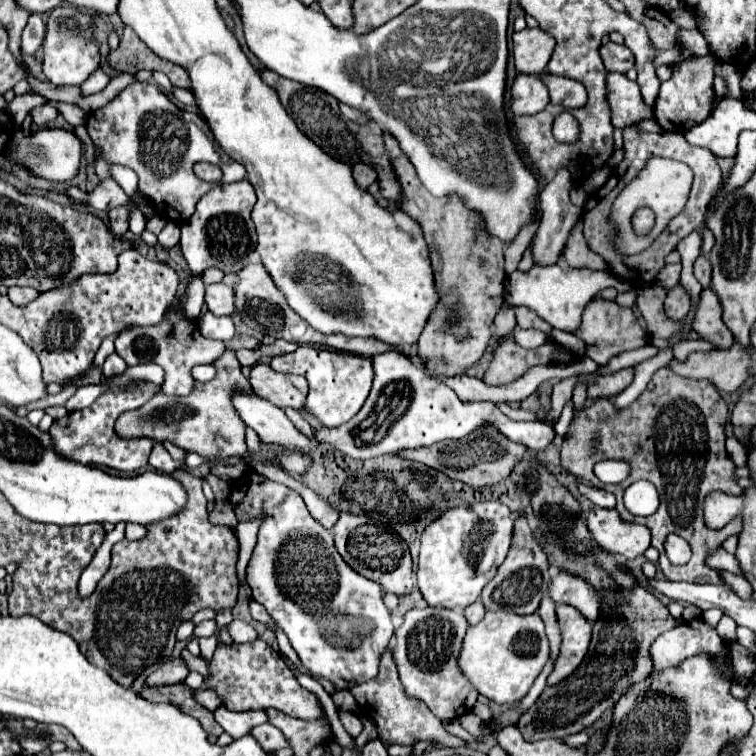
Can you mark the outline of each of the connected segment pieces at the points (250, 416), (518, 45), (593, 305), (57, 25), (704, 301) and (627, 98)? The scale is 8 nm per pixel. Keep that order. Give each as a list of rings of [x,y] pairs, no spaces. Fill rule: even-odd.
[[[233,394],[233,406],[241,420],[251,426],[259,438],[267,444],[277,442],[281,446],[291,446],[291,448],[307,448],[313,440],[303,436],[285,416],[285,412],[271,404],[269,400],[263,400],[257,394]]]
[[[525,28],[513,34],[515,68],[521,74],[541,74],[553,54],[555,38],[541,28]]]
[[[597,298],[591,300],[589,306],[585,306],[583,324],[581,324],[581,330],[577,330],[575,336],[579,336],[587,344],[585,354],[591,360],[595,360],[599,366],[607,364],[613,356],[617,356],[625,350],[635,350],[635,348],[649,344],[649,336],[639,326],[637,318],[633,316],[633,312],[629,308],[621,308],[615,302],[605,302],[605,300],[597,300]]]
[[[63,4],[55,8],[47,20],[47,36],[43,42],[43,74],[57,86],[79,86],[93,70],[99,68],[99,46],[95,42],[95,26],[89,14]]]
[[[703,288],[699,296],[699,304],[695,308],[693,318],[693,330],[703,336],[703,340],[715,344],[717,348],[731,348],[733,346],[733,334],[721,320],[721,304],[717,294],[711,288]]]
[[[611,72],[607,76],[607,100],[611,106],[611,124],[615,128],[653,118],[653,110],[643,102],[637,82],[629,80],[625,74]]]

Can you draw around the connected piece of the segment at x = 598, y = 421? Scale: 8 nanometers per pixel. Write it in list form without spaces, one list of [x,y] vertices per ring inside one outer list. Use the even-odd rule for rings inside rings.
[[[663,368],[653,374],[653,384],[655,384],[655,390],[651,390],[651,392],[645,390],[625,410],[617,410],[613,400],[609,400],[609,398],[599,398],[589,408],[583,408],[583,410],[575,412],[575,416],[573,416],[573,420],[569,424],[569,430],[567,430],[565,438],[563,438],[561,466],[567,472],[571,472],[573,476],[591,482],[595,488],[601,488],[601,490],[607,490],[607,492],[615,494],[615,498],[617,498],[617,512],[621,514],[621,518],[635,520],[635,522],[641,522],[641,524],[651,528],[651,534],[653,534],[651,546],[655,546],[661,552],[659,566],[661,566],[663,574],[669,580],[695,582],[695,584],[721,584],[721,578],[719,578],[717,570],[711,570],[711,568],[705,566],[705,558],[707,558],[707,554],[713,548],[721,546],[725,538],[729,538],[731,534],[739,534],[743,522],[729,522],[723,530],[709,530],[709,528],[705,528],[705,524],[703,524],[703,500],[713,490],[721,490],[721,492],[735,494],[735,496],[743,494],[743,488],[737,484],[737,478],[735,478],[735,464],[727,456],[727,450],[725,450],[725,424],[727,424],[727,414],[729,414],[727,404],[725,404],[725,400],[721,398],[719,390],[713,384],[709,384],[705,380],[687,380],[683,376],[677,376],[675,372],[663,372]],[[607,458],[615,458],[615,460],[623,458],[623,460],[627,460],[631,464],[629,478],[619,482],[619,484],[603,484],[603,482],[599,482],[597,476],[593,474],[593,466],[597,462],[601,462],[601,460],[607,460]],[[635,480],[649,480],[659,490],[661,504],[659,504],[659,510],[653,516],[641,518],[641,516],[633,516],[633,514],[629,514],[625,510],[625,506],[623,506],[623,492]],[[669,534],[681,534],[681,538],[685,538],[689,542],[689,546],[691,546],[691,560],[687,564],[673,566],[667,560],[663,542],[665,542],[665,538]]]

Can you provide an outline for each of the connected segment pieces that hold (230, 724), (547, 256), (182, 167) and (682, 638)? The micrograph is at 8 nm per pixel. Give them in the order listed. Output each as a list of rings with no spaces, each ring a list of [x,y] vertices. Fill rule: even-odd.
[[[221,706],[213,714],[215,714],[217,722],[223,726],[223,730],[227,734],[231,734],[233,738],[243,738],[255,726],[267,722],[267,714],[261,710],[257,710],[257,712],[231,712]]]
[[[561,168],[557,172],[557,176],[543,188],[541,192],[541,210],[543,210],[543,218],[541,218],[541,224],[539,224],[539,230],[537,234],[533,236],[533,242],[531,242],[531,254],[533,254],[533,262],[537,266],[551,266],[551,264],[557,264],[561,254],[563,254],[563,248],[565,248],[565,242],[569,238],[569,232],[571,228],[577,224],[577,220],[581,218],[581,208],[579,206],[573,206],[571,200],[569,200],[569,190],[571,190],[573,182],[571,182],[571,174],[567,168]]]
[[[133,82],[107,106],[95,110],[87,118],[87,132],[91,140],[103,150],[103,158],[95,162],[99,180],[109,178],[109,164],[123,164],[133,168],[139,176],[139,192],[149,198],[159,216],[169,220],[189,220],[199,198],[213,188],[211,182],[203,182],[193,174],[193,164],[211,162],[221,166],[223,184],[237,182],[247,176],[243,164],[231,160],[225,152],[219,150],[203,118],[199,126],[197,114],[179,110],[151,82]]]
[[[701,616],[683,622],[661,638],[657,638],[651,646],[651,656],[655,662],[655,670],[679,666],[685,658],[691,658],[699,652],[709,652],[717,660],[717,668],[723,668],[723,640],[713,626],[709,626]]]

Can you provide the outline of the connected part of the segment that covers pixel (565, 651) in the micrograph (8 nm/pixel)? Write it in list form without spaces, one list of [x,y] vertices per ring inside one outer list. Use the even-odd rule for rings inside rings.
[[[557,606],[557,620],[563,634],[563,644],[555,670],[547,678],[549,686],[565,680],[581,664],[591,642],[591,624],[581,618],[581,612],[573,610],[573,606]]]

